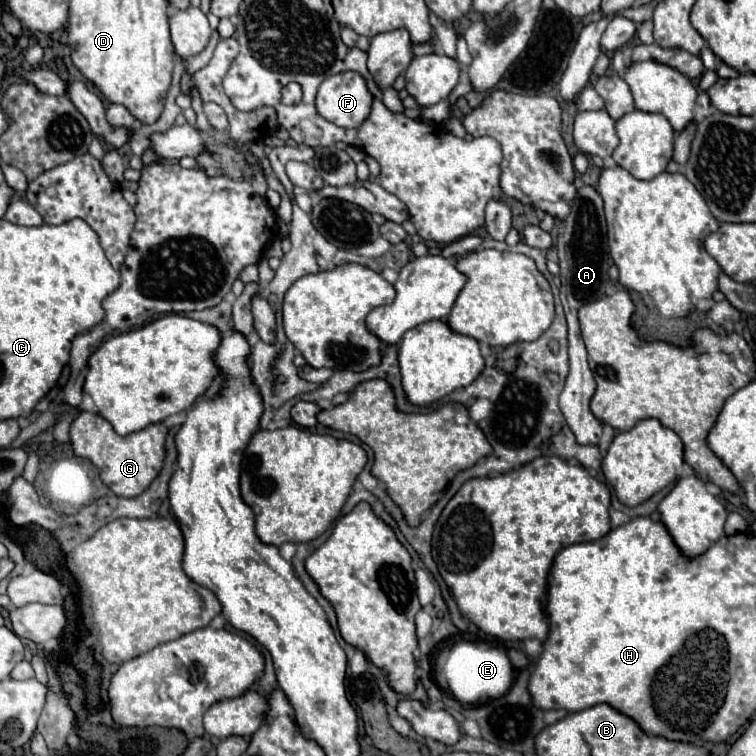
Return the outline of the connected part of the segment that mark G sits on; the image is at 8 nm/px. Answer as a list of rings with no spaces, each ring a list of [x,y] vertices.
[[[81,412],[71,426],[71,444],[77,456],[89,458],[99,468],[101,480],[117,496],[133,498],[135,494],[143,494],[143,490],[155,480],[155,474],[163,470],[167,432],[165,424],[151,424],[129,436],[119,436],[101,414]]]

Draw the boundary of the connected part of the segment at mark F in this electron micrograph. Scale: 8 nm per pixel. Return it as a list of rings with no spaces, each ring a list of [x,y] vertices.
[[[345,70],[323,80],[315,106],[325,120],[341,128],[355,128],[361,126],[371,112],[371,92],[361,74]]]

